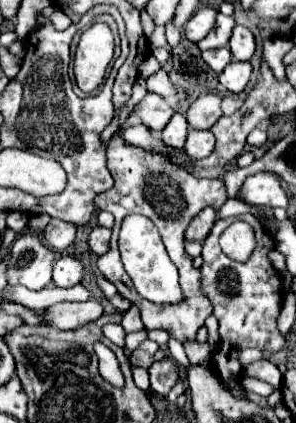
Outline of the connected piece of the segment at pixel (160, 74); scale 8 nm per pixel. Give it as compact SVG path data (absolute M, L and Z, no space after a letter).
M164 69L156 71L156 73L150 75L146 81L148 81L148 91L152 91L152 93L158 93L158 95L162 95L162 97L172 97L172 95L176 95L174 85L170 83L170 77L168 77L168 73L166 73Z

